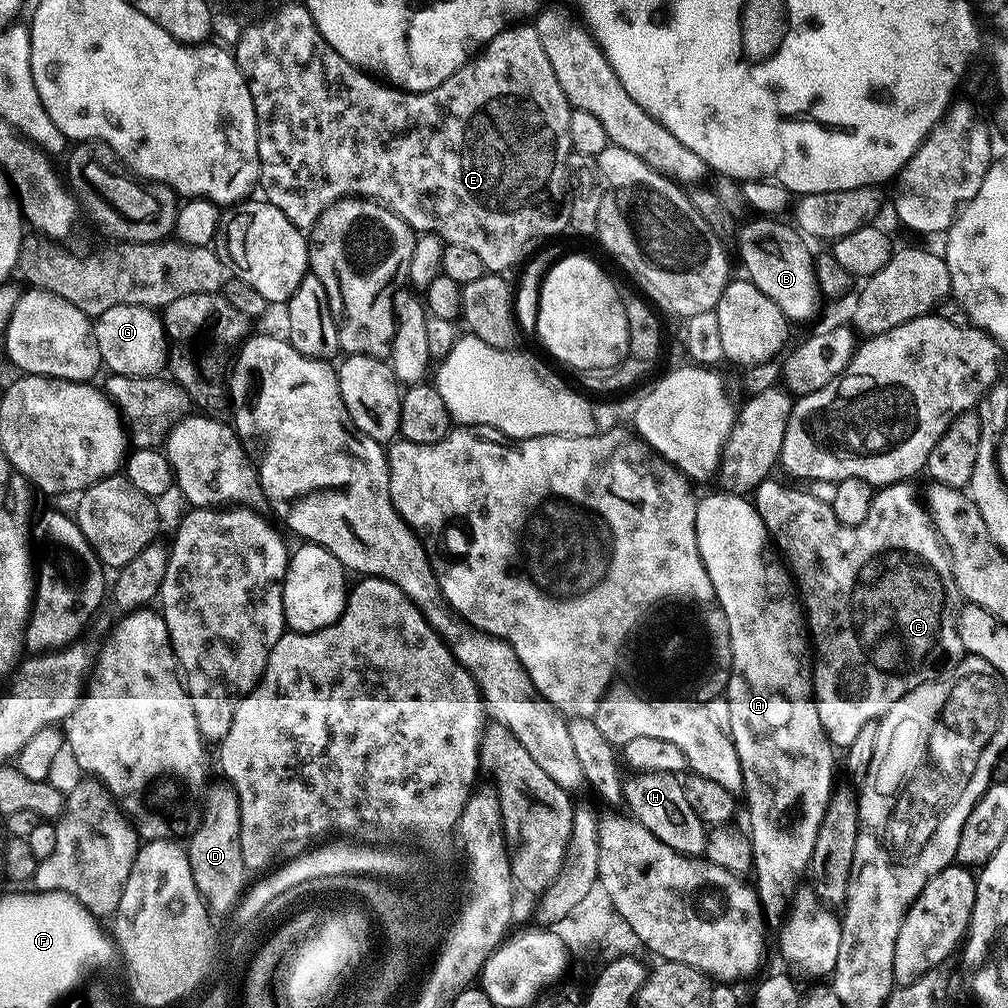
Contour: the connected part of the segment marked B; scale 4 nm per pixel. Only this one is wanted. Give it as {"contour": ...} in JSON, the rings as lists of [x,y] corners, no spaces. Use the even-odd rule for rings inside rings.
{"contour":[[[756,216],[754,220],[743,224],[737,231],[738,234],[738,250],[740,258],[744,262],[747,277],[752,284],[758,286],[761,290],[784,314],[791,323],[804,322],[812,319],[820,310],[821,302],[824,297],[820,293],[817,285],[817,276],[815,268],[815,255],[811,252],[806,244],[807,239],[793,226],[786,225],[782,221],[770,216]]]}

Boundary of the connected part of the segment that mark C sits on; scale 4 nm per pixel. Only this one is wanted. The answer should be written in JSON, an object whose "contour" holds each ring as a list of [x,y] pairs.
{"contour":[[[769,478],[762,481],[759,486],[754,489],[754,503],[756,505],[756,509],[758,510],[758,514],[762,518],[762,522],[766,526],[766,530],[768,531],[768,535],[770,537],[771,543],[775,545],[778,549],[779,555],[782,557],[794,583],[796,586],[797,593],[802,601],[802,607],[804,609],[804,614],[806,617],[806,627],[810,633],[810,648],[814,653],[814,659],[812,662],[812,694],[816,702],[816,709],[818,710],[818,718],[822,722],[822,726],[824,727],[824,733],[827,734],[829,742],[833,744],[837,749],[846,750],[850,746],[850,742],[854,742],[854,738],[858,738],[858,733],[862,731],[862,726],[866,726],[867,724],[871,724],[873,722],[879,721],[880,717],[887,714],[890,710],[890,706],[894,706],[894,702],[898,702],[898,698],[902,698],[906,694],[910,694],[910,690],[914,690],[920,684],[928,684],[932,680],[939,680],[941,677],[945,675],[946,670],[951,669],[953,667],[954,662],[959,661],[961,659],[962,653],[964,652],[964,647],[962,646],[962,642],[960,641],[960,635],[956,633],[957,621],[952,620],[952,607],[956,604],[956,596],[958,600],[958,589],[956,587],[956,578],[952,573],[952,557],[947,548],[944,547],[939,536],[936,535],[935,528],[932,527],[932,518],[928,514],[928,509],[922,503],[921,497],[920,500],[916,497],[916,488],[915,483],[905,482],[902,484],[889,484],[887,486],[881,487],[879,491],[873,495],[872,505],[870,506],[870,510],[866,514],[866,518],[862,522],[858,522],[854,526],[846,526],[842,522],[838,522],[838,518],[834,514],[834,510],[830,504],[826,502],[820,502],[814,495],[810,493],[809,490],[802,490],[799,492],[798,489],[794,488],[786,488],[784,485],[779,484],[776,481],[776,478]]]}

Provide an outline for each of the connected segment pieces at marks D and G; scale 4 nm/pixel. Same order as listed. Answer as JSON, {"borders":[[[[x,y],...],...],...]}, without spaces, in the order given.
{"borders":[[[[212,782],[207,785],[202,797],[202,811],[198,816],[198,827],[191,833],[186,844],[186,851],[190,858],[190,874],[194,874],[194,886],[198,886],[198,894],[202,894],[204,905],[216,918],[224,915],[227,917],[236,908],[245,894],[248,884],[246,882],[250,879],[242,862],[238,794],[231,784],[219,783]]],[[[114,306],[94,320],[101,365],[117,376],[155,376],[168,362],[170,341],[159,311],[142,306]]]]}

